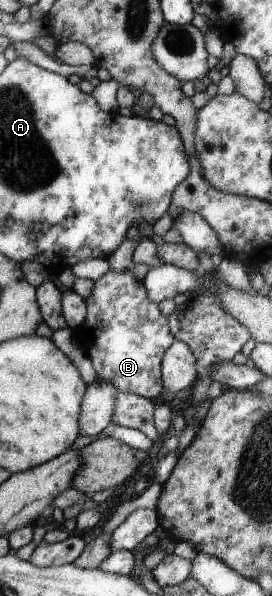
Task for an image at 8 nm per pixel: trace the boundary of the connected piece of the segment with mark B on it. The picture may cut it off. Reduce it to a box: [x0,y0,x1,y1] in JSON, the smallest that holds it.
[72,268,176,402]

